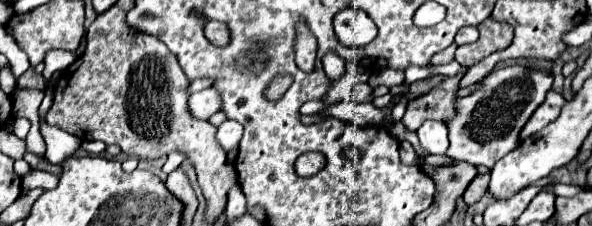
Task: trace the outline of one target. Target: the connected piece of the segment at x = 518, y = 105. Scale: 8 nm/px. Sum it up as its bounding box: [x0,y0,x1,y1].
[446,65,552,169]

